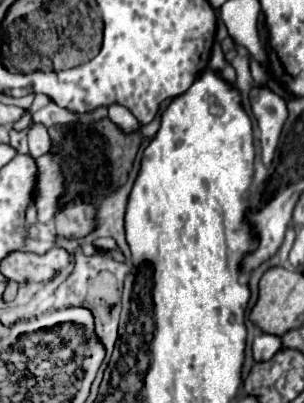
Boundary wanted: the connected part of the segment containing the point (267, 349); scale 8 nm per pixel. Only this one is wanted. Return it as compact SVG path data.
M260 333L260 335L256 335L256 339L252 343L254 359L256 361L268 361L280 347L282 347L282 339L278 335Z

